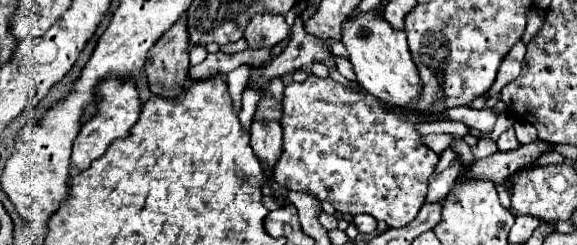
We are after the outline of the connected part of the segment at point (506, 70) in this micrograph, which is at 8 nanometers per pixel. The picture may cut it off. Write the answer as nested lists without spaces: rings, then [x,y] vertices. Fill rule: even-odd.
[[[518,41],[510,53],[506,53],[506,57],[502,59],[502,65],[498,69],[494,85],[492,89],[488,91],[488,95],[494,95],[498,93],[500,89],[504,89],[510,81],[514,81],[518,75],[520,75],[520,65],[522,65],[522,59],[524,59],[524,53],[526,53],[526,45],[522,41]]]

